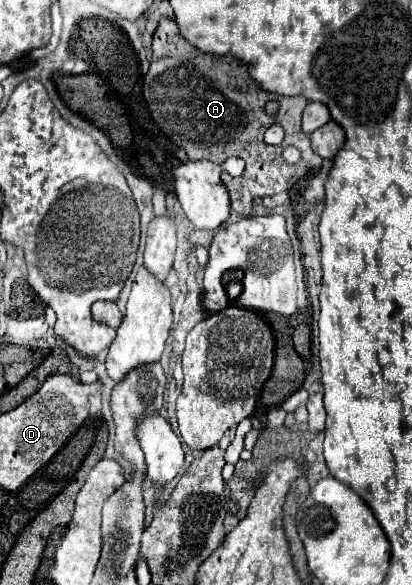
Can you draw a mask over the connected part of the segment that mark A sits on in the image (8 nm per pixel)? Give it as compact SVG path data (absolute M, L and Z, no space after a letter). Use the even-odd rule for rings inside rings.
M174 19L160 21L154 33L152 51L152 65L144 77L144 99L162 133L174 145L182 147L190 161L208 159L218 165L222 165L228 157L242 157L246 161L242 177L234 179L226 171L222 173L222 181L230 191L232 211L242 217L250 217L256 197L288 191L290 185L302 179L310 169L322 165L322 157L310 149L310 139L300 129L300 117L308 103L306 97L284 97L262 91L258 83L250 79L246 65L240 59L202 53L180 35ZM270 99L280 103L280 111L274 119L264 113L264 105ZM272 123L282 125L286 131L282 145L268 145L264 141L264 133ZM288 145L302 151L300 163L290 165L282 159L282 149Z

